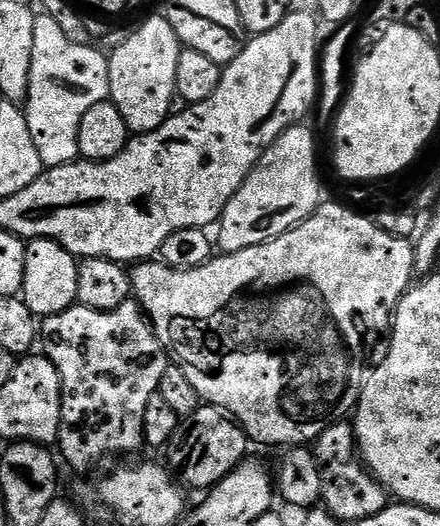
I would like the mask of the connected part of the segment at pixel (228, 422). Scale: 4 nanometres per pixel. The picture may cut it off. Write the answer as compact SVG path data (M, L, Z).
M201 405L197 413L193 413L191 418L186 420L181 438L174 444L175 452L171 455L170 466L177 475L179 470L178 478L188 488L191 486L210 489L221 482L237 464L243 462L248 454L247 446L247 434L226 411L220 411L218 407L210 405Z

